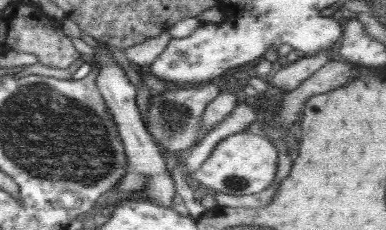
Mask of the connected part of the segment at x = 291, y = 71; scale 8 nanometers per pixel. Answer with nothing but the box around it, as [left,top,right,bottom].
[268,52,334,92]

